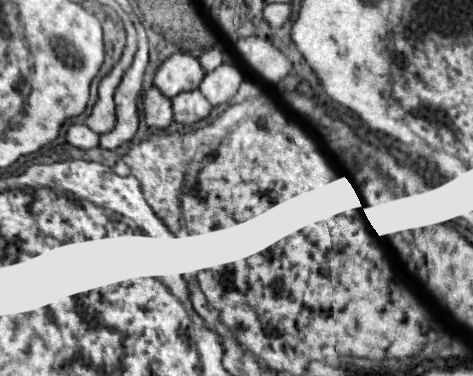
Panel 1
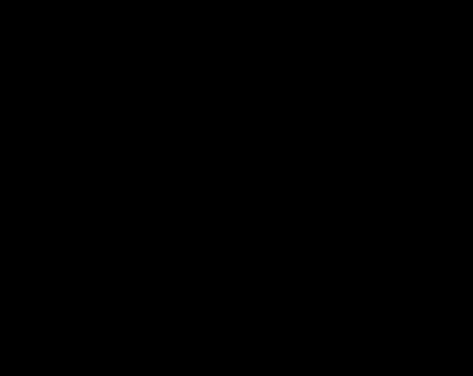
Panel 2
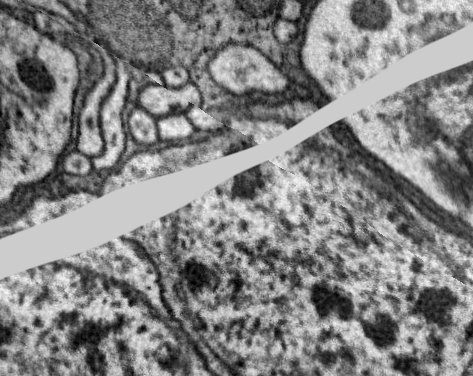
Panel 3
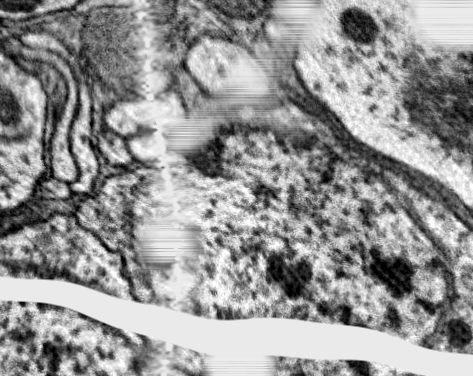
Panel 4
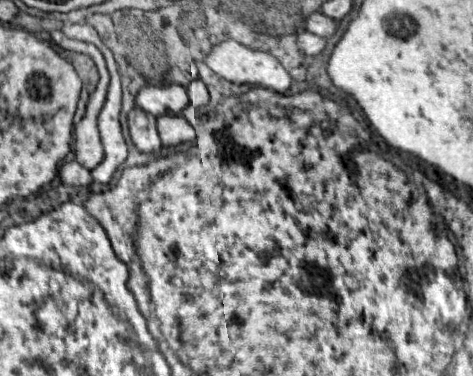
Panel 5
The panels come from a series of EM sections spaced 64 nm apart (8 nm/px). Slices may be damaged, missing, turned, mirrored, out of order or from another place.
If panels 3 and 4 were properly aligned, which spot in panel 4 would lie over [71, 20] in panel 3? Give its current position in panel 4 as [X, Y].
[68, 58]

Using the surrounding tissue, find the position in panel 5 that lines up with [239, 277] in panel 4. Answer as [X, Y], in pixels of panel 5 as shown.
[258, 281]

